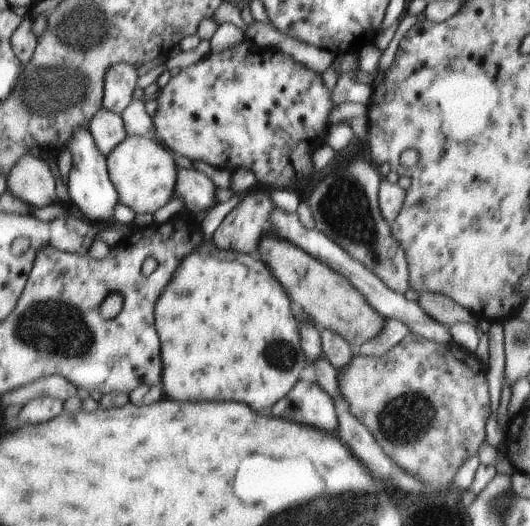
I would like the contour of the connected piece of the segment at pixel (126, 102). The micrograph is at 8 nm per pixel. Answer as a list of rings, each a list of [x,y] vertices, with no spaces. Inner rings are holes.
[[[129,63],[115,64],[107,72],[104,106],[123,114],[131,104],[139,84],[139,70]]]

